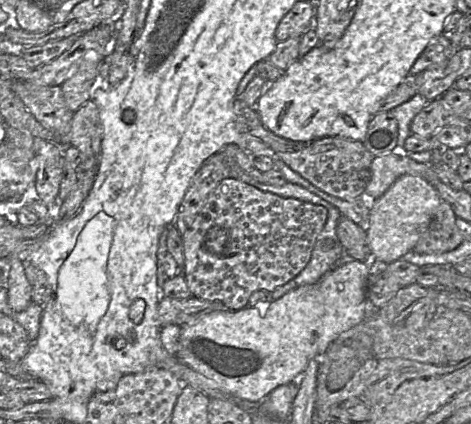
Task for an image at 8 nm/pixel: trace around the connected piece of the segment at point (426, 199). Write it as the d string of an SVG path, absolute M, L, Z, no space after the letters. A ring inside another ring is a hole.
M403 175L378 199L371 202L366 229L372 259L387 264L413 251L429 227L442 199L436 188L420 176Z

